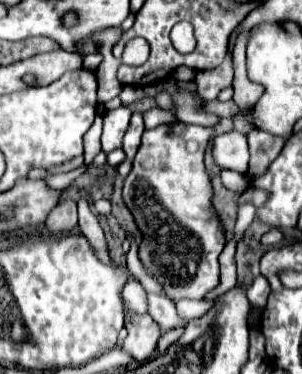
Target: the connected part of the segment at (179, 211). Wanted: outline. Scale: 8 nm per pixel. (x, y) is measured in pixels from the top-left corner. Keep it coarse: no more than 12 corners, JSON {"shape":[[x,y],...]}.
{"shape":[[233,129],[143,133],[123,201],[139,259],[179,299],[219,285],[203,153]]}

